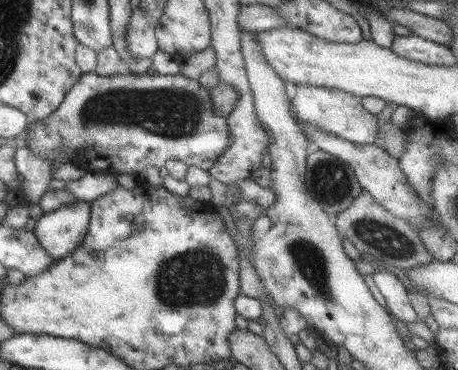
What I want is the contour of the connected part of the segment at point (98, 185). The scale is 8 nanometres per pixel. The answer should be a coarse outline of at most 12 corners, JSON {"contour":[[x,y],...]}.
{"contour":[[89,171],[66,183],[79,201],[94,201],[118,188],[118,178]]}

